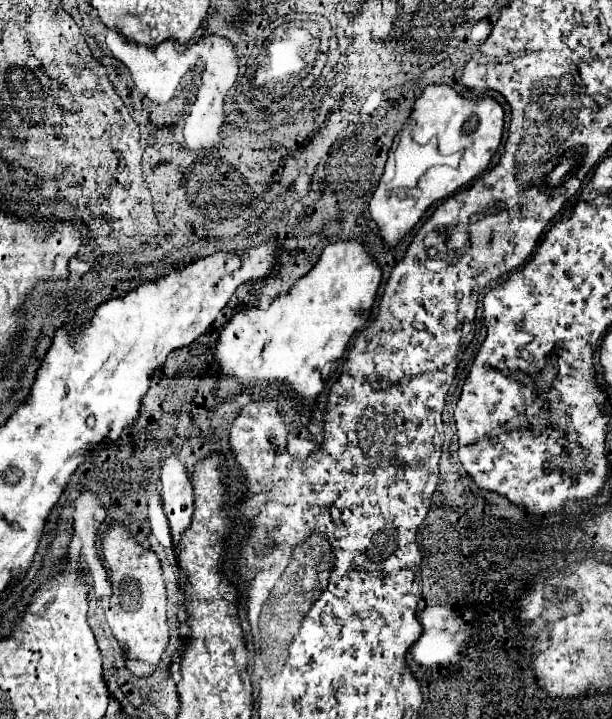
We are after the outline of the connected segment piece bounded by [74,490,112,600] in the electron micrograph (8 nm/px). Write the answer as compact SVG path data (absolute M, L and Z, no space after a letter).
M84 490L76 500L76 514L74 514L74 534L82 542L82 562L92 576L94 596L98 600L112 596L112 586L108 582L108 574L102 566L96 542L98 534L106 526L106 512L94 492Z

